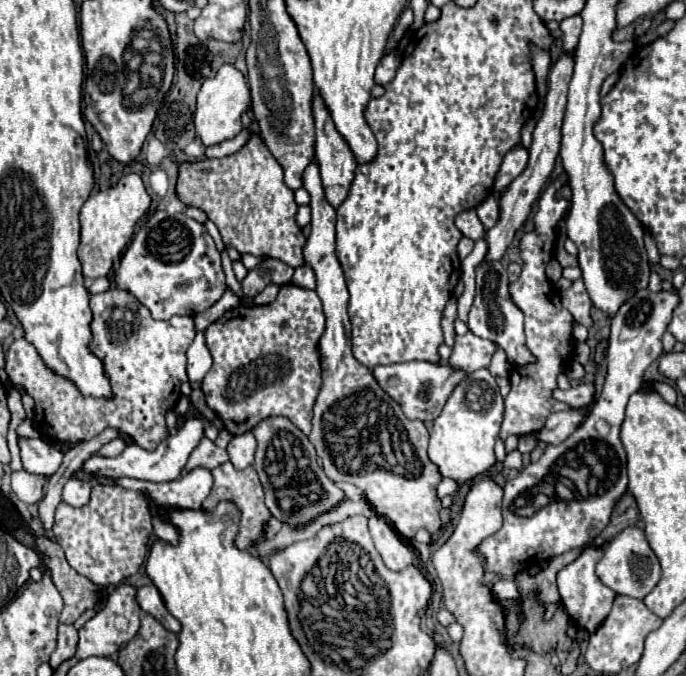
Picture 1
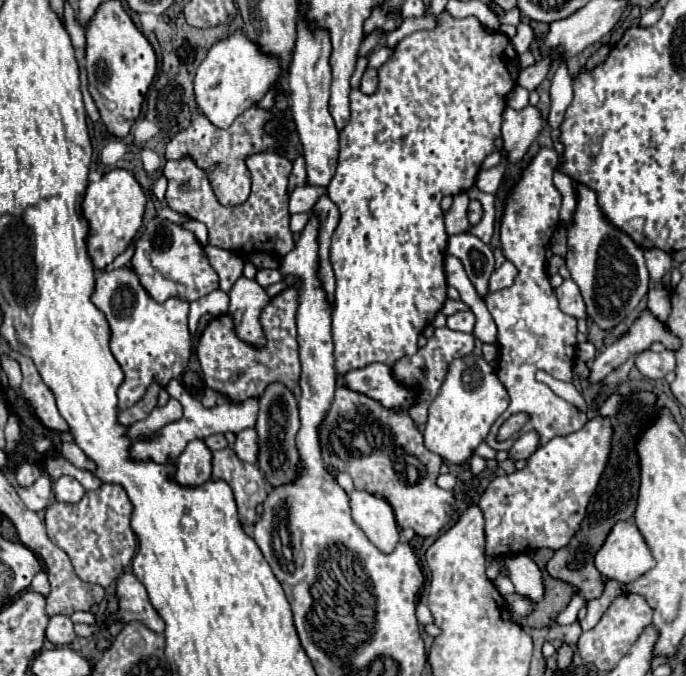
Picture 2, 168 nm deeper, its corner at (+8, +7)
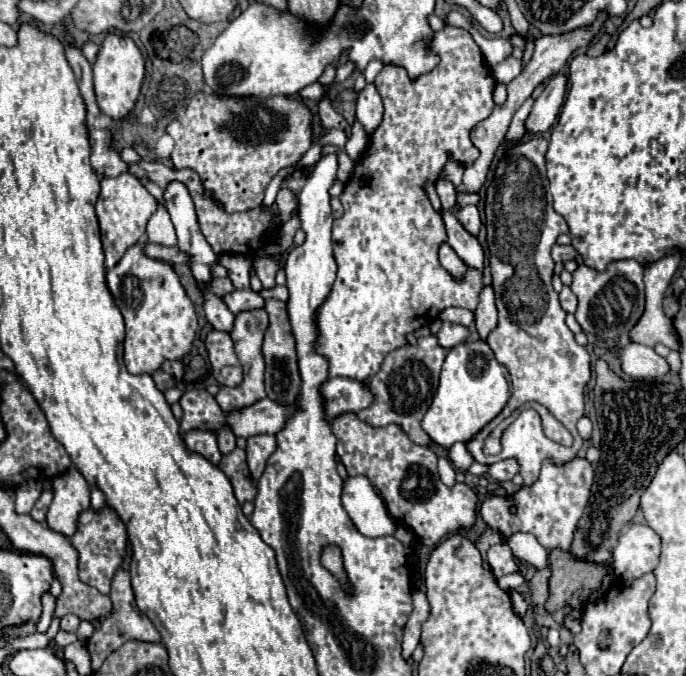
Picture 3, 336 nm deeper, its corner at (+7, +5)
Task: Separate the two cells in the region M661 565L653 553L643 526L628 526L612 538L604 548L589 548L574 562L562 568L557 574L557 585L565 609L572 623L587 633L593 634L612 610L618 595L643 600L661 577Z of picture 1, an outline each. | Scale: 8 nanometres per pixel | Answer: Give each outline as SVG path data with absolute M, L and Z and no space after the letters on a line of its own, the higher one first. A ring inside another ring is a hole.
M628 526L612 538L604 547L603 556L597 562L596 573L601 582L617 595L643 600L643 597L659 583L662 573L659 560L647 542L643 526Z
M589 548L582 552L574 562L562 568L557 574L557 585L565 609L569 612L572 623L587 633L593 634L612 610L613 601L618 596L597 577L596 566L604 548Z

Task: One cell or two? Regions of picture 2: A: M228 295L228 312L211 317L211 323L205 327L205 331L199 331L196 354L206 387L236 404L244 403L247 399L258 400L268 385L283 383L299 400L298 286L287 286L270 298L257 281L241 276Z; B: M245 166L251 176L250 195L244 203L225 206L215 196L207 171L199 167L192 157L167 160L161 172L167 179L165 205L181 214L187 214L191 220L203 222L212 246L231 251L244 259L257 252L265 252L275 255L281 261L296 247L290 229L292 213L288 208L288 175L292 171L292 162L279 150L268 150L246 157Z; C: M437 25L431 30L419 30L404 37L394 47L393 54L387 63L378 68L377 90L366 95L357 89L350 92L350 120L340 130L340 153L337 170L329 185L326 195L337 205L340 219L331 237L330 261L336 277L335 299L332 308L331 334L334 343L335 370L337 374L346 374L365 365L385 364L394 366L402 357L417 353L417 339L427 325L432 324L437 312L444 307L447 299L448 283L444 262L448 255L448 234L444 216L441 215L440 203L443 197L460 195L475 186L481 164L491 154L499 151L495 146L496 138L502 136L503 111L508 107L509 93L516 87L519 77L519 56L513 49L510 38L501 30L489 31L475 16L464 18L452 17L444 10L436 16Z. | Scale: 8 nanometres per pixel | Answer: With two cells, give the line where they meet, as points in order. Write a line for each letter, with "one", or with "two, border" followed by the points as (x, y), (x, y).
A: two, border (270, 298), (258, 316), (265, 340), (260, 346), (247, 342), (236, 333), (228, 312)
B: one
C: one

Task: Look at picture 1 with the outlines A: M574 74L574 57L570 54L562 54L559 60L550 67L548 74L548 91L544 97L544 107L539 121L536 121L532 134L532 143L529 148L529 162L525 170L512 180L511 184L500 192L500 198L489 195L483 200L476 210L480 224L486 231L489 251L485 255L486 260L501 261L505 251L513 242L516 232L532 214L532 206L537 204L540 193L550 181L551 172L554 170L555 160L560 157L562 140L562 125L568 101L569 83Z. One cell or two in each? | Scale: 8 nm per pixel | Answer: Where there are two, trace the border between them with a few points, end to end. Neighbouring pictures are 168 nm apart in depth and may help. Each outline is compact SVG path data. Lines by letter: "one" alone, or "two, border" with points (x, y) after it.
A: two, border (498, 199), (498, 217), (494, 224), (486, 231)

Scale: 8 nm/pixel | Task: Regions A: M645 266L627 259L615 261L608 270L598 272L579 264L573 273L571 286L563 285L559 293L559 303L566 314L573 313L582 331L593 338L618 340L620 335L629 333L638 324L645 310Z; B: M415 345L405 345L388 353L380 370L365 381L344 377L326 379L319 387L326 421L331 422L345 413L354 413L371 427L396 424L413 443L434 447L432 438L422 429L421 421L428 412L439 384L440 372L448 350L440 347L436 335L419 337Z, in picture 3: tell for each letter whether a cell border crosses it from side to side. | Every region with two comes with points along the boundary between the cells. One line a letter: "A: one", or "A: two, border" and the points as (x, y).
A: two, border (571, 286), (571, 291), (577, 301), (574, 313)
B: two, border (363, 381), (372, 399), (368, 406), (355, 414)

